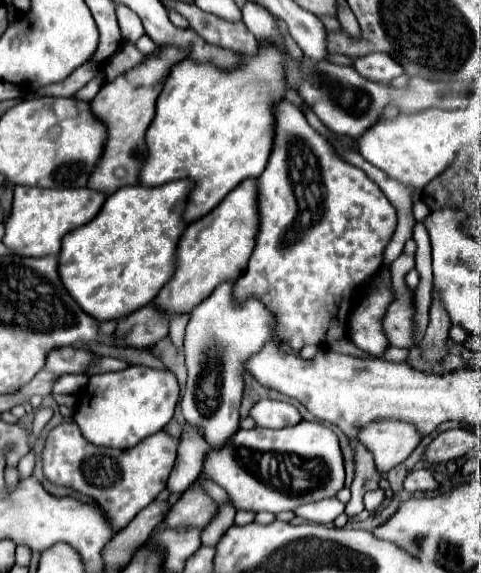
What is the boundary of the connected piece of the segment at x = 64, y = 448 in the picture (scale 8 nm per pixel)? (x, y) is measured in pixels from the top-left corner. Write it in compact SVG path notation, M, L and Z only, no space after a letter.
M65 420L45 438L41 452L43 474L55 486L67 486L93 498L107 514L111 528L121 530L133 520L137 512L149 506L161 490L165 490L165 480L177 460L177 446L179 438L173 438L161 430L129 450L99 448L81 436L79 426L73 420Z

